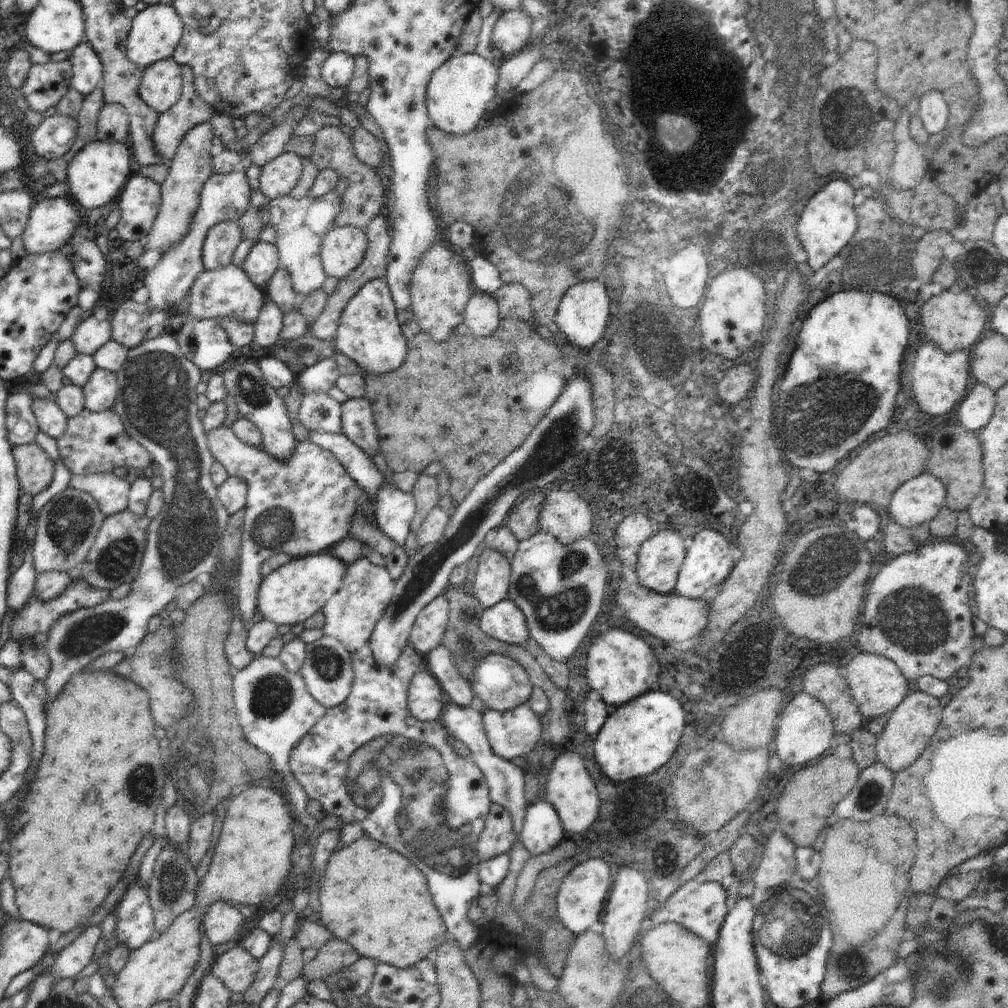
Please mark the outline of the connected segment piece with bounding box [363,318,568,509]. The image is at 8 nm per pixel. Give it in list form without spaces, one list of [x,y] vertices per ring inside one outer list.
[[[502,319],[498,329],[490,337],[478,337],[476,335],[453,334],[445,342],[435,342],[430,334],[421,331],[412,340],[407,342],[407,354],[402,362],[402,366],[394,372],[387,374],[363,373],[366,384],[365,398],[372,404],[375,417],[376,429],[378,430],[379,451],[385,457],[388,469],[391,473],[405,472],[412,470],[420,475],[432,462],[441,462],[443,467],[448,469],[452,483],[448,495],[454,502],[453,509],[460,505],[460,502],[468,496],[470,490],[476,486],[478,480],[482,480],[490,470],[493,470],[500,462],[517,450],[532,430],[536,428],[538,422],[548,414],[554,402],[560,398],[564,386],[568,380],[568,369],[564,362],[564,355],[555,344],[546,342],[531,322],[519,319]]]

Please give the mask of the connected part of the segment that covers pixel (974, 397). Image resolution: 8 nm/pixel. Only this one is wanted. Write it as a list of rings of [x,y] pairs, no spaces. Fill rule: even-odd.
[[[978,383],[970,394],[961,400],[958,422],[971,433],[978,433],[990,420],[995,407],[995,392]]]

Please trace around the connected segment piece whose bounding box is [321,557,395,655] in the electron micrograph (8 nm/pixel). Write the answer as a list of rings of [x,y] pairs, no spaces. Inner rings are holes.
[[[366,557],[358,559],[343,578],[343,587],[322,607],[325,616],[323,634],[338,639],[351,655],[366,645],[376,623],[391,603],[395,580],[384,567],[374,565]]]

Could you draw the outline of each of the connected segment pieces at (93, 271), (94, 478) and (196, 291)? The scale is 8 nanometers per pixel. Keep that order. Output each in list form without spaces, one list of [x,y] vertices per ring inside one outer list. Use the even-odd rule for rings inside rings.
[[[74,234],[69,242],[70,247],[76,252],[71,262],[81,286],[77,305],[82,308],[83,312],[90,312],[90,310],[94,310],[94,306],[100,298],[100,292],[102,292],[106,260],[103,247],[98,241],[84,238],[82,242],[78,243],[79,237]]]
[[[113,472],[72,475],[69,486],[92,495],[105,517],[122,512],[129,503],[131,484]]]
[[[230,263],[219,269],[204,270],[189,290],[190,303],[187,317],[196,319],[217,319],[232,317],[236,320],[254,325],[260,309],[266,301],[263,288],[257,287],[248,275],[236,265]]]

